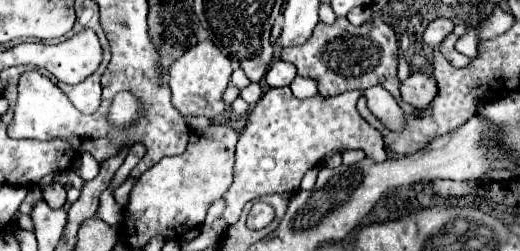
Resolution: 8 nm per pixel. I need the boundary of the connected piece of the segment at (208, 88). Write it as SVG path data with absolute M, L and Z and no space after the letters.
M207 40L191 50L187 50L177 62L169 68L169 88L171 88L171 102L183 116L207 116L217 118L225 112L223 106L223 92L229 84L231 64L229 58L219 52L219 48Z

